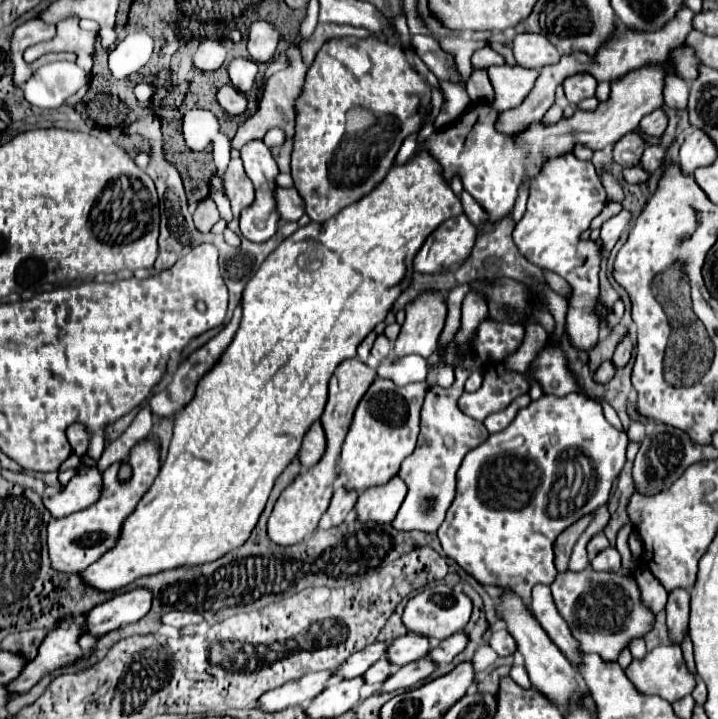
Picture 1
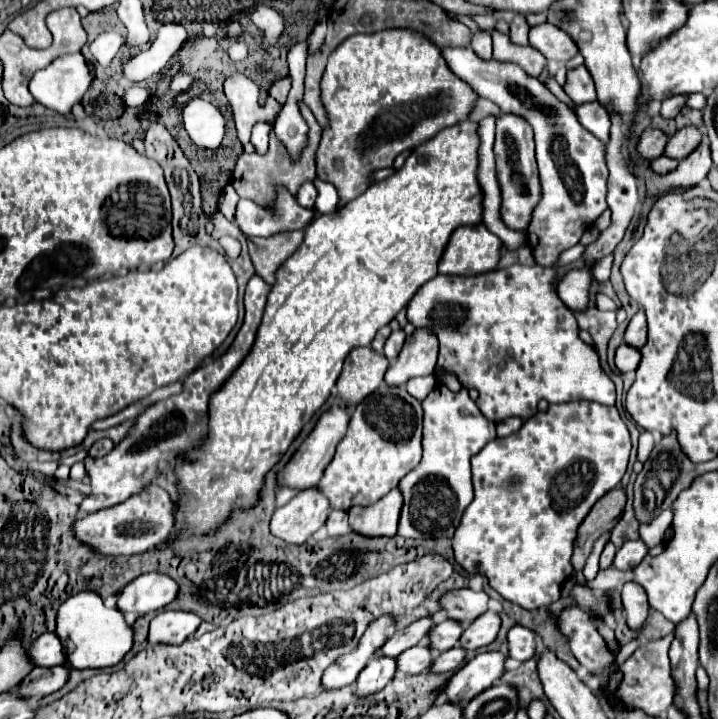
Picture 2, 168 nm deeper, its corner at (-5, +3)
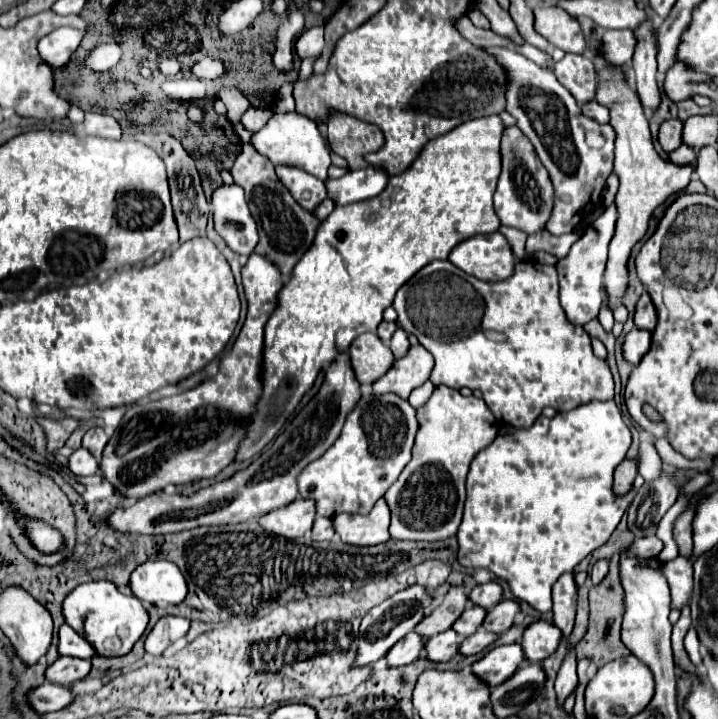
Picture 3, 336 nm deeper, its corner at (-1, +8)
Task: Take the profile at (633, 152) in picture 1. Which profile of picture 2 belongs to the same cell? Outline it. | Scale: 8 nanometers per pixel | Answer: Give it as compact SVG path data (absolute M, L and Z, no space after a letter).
M646 128L640 138L638 138L638 144L636 144L636 152L642 160L652 160L652 158L658 158L662 156L664 152L664 144L666 144L666 136L664 132L660 130L654 130L654 128Z

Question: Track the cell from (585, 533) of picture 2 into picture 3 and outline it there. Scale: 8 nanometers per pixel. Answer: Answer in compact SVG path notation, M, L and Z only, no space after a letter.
M624 459L614 471L614 489L616 493L628 493L638 473L638 459Z

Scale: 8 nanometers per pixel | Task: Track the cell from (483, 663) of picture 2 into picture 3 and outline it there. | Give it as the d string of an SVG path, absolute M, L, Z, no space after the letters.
M520 643L502 645L502 647L494 647L484 659L476 661L472 669L474 673L480 673L480 677L484 677L488 685L496 687L502 685L508 677L512 677L524 659L526 657Z

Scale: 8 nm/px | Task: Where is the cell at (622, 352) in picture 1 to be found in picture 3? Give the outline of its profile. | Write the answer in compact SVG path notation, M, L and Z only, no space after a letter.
M644 291L644 295L640 297L640 301L638 301L638 305L636 305L634 323L636 323L636 327L640 327L640 329L654 329L654 327L656 327L656 321L658 321L656 307L654 307L650 295Z

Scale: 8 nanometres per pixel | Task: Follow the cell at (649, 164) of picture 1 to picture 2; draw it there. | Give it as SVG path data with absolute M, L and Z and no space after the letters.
M686 126L682 130L678 130L666 144L664 148L664 156L668 158L676 158L676 160L682 160L686 158L702 140L702 134L694 128L694 126Z

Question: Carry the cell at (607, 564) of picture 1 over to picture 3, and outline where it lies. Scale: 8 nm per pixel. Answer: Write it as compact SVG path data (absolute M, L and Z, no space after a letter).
M642 537L642 539L636 539L632 543L632 547L636 549L636 553L640 553L640 557L658 557L658 553L662 551L662 541L658 537Z

